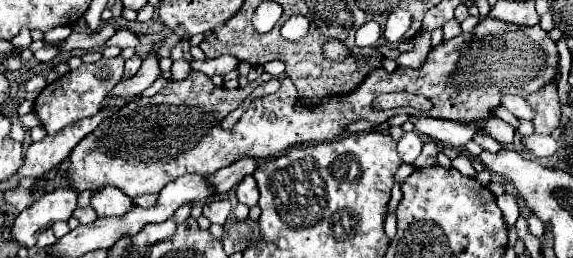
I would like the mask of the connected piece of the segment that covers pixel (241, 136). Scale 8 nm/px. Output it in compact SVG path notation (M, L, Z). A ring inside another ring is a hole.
M488 16L472 32L462 32L434 46L420 68L396 68L392 74L384 68L376 68L352 94L328 98L316 106L300 104L292 80L286 74L280 74L280 90L270 96L254 98L230 130L224 130L220 124L244 102L246 94L242 88L218 88L206 74L190 70L188 78L168 82L152 98L130 102L88 134L70 154L68 178L78 192L88 188L96 192L110 184L130 198L158 194L168 182L186 174L210 176L240 158L272 158L294 144L334 140L346 132L350 122L362 118L370 120L370 102L384 92L422 94L436 106L430 110L430 116L454 122L474 122L496 110L496 96L528 96L548 84L554 78L556 68L556 44L540 24L512 26L510 22Z

